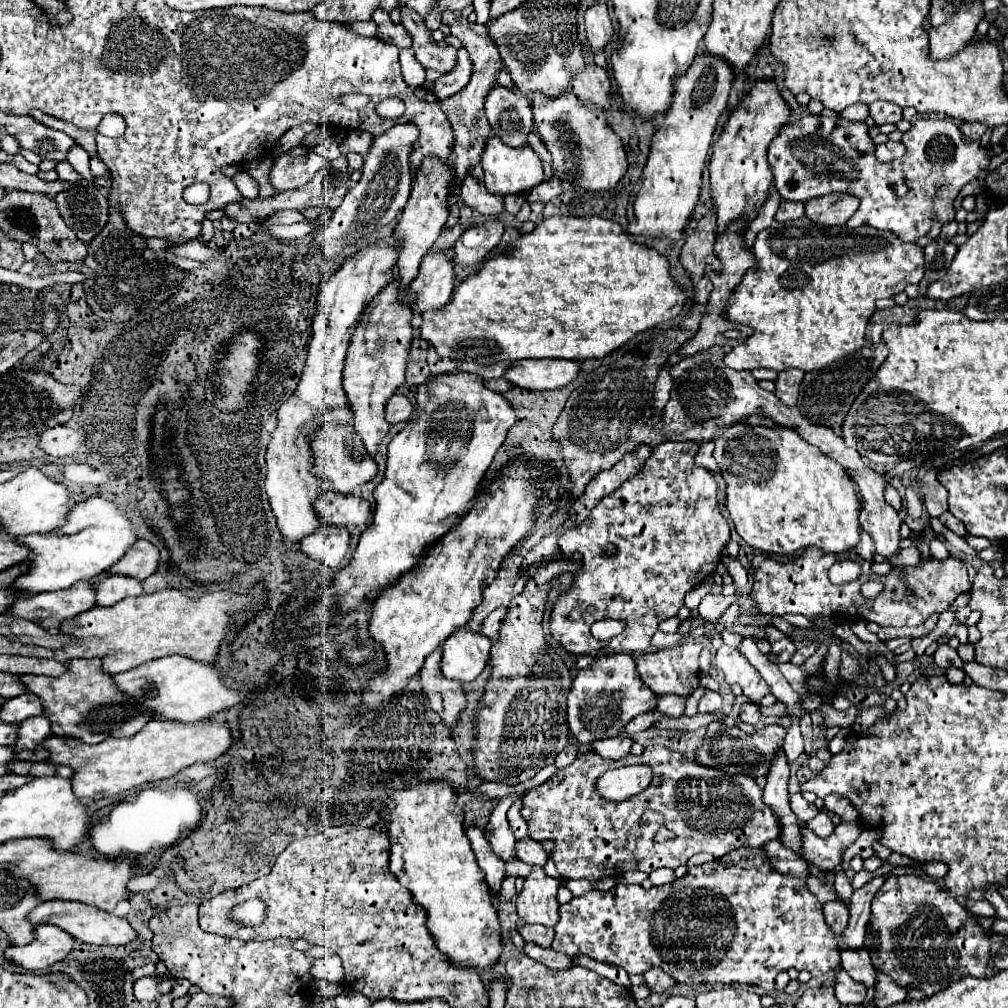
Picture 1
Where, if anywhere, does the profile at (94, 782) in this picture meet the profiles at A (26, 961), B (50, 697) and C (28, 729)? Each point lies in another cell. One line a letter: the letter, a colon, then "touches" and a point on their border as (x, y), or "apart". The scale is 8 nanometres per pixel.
A: apart
B: touches (100, 741)
C: touches (44, 747)

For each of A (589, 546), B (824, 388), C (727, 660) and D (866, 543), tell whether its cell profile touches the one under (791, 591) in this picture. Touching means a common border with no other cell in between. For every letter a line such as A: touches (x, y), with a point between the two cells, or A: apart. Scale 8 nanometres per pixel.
A: apart
B: apart
C: apart
D: touches (861, 556)

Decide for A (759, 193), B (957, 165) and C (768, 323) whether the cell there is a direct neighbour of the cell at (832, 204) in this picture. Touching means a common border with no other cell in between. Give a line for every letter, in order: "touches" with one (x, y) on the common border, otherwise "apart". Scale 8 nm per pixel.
A: apart
B: touches (839, 192)
C: touches (828, 226)

